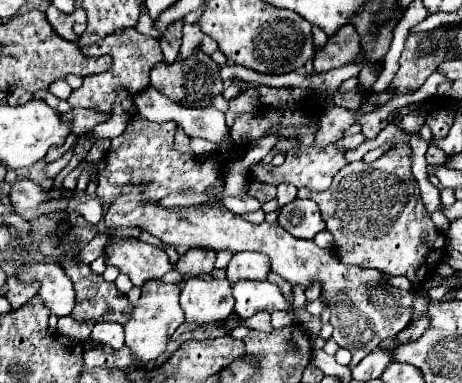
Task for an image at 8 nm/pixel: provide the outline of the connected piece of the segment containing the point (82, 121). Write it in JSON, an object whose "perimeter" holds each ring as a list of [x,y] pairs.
{"perimeter":[[[73,108],[63,118],[71,118],[71,132],[75,136],[81,136],[81,134],[91,132],[97,124],[109,120],[109,116],[111,114],[107,114],[107,112],[97,112],[91,108]]]}

